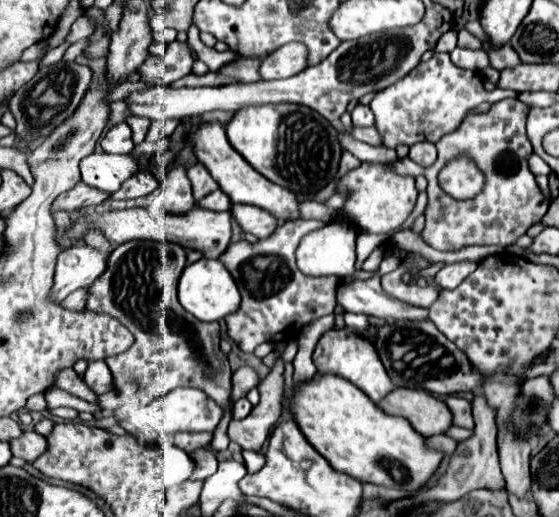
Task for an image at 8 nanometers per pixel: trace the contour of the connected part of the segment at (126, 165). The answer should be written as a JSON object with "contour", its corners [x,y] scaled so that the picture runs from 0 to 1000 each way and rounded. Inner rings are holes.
{"contour":[[[159,298],[145,309],[145,348],[191,375],[202,375],[224,348],[249,333],[245,302],[238,298]]]}

